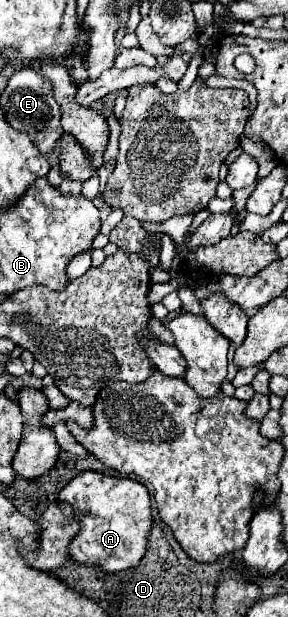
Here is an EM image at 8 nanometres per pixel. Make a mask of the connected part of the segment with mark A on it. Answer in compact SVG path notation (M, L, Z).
M84 470L62 488L60 500L72 506L74 518L80 524L78 534L68 544L68 552L74 560L88 562L110 574L134 568L134 564L140 562L152 528L150 494L142 482Z

